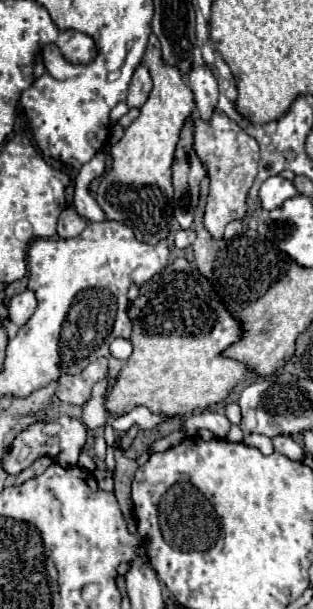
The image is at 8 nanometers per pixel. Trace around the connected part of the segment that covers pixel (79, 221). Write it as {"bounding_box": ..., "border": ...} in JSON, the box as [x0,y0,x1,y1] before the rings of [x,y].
{"bounding_box":[57,208,87,238],"border":[[[67,208],[59,216],[57,234],[61,238],[75,238],[75,236],[79,236],[85,230],[85,226],[87,226],[87,220],[81,214],[77,214],[75,208]]]}

